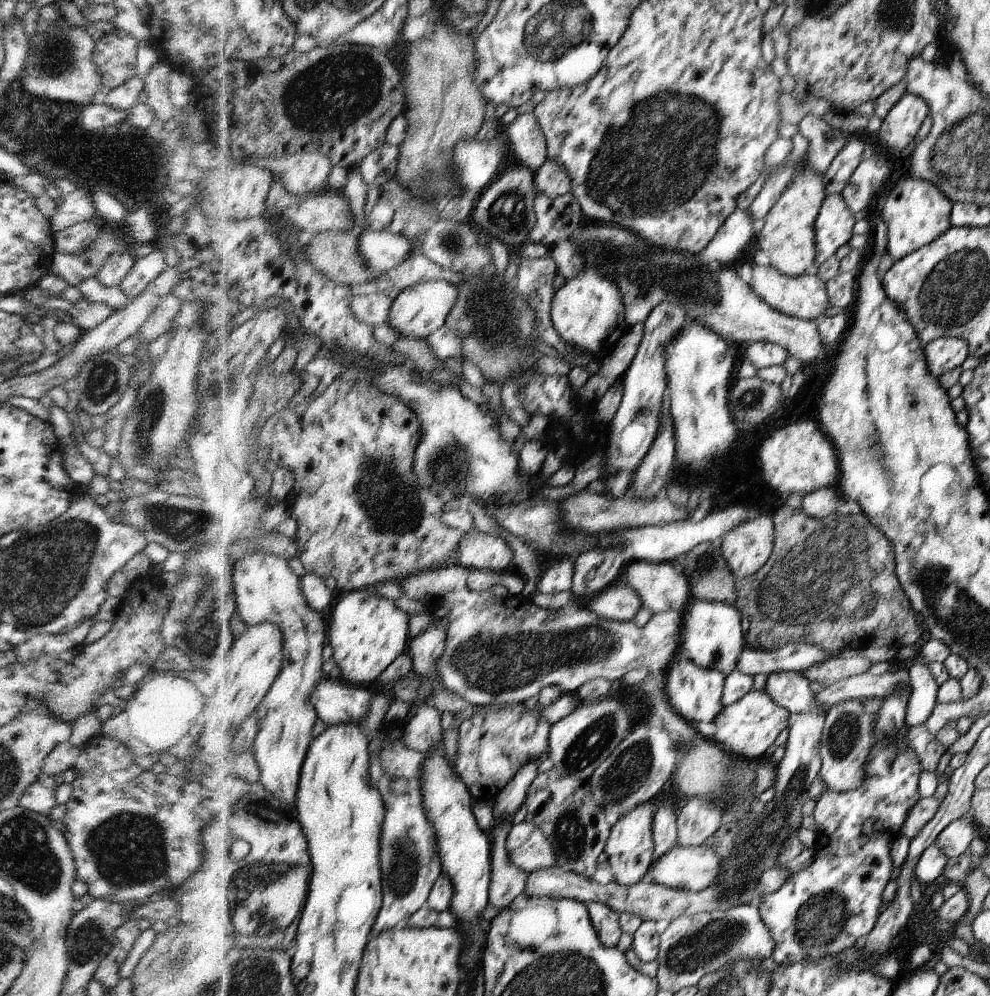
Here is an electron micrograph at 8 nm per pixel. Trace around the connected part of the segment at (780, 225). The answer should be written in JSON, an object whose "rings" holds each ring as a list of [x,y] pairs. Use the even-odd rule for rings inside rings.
{"rings":[[[804,166],[795,174],[792,182],[788,183],[759,225],[758,246],[769,256],[769,264],[782,274],[798,276],[810,266],[816,265],[815,222],[826,197],[824,175],[810,166]]]}

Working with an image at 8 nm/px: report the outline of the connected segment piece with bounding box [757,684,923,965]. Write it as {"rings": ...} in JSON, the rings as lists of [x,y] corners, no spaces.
{"rings":[[[903,685],[898,691],[891,693],[884,700],[877,714],[877,745],[869,754],[868,774],[862,786],[853,791],[838,793],[825,790],[816,800],[813,813],[815,818],[816,840],[814,849],[816,856],[798,874],[791,874],[789,881],[776,892],[764,895],[757,906],[765,926],[772,931],[776,940],[772,960],[780,965],[790,965],[813,961],[822,957],[837,956],[838,953],[856,946],[861,936],[866,936],[878,920],[882,910],[882,890],[892,876],[892,860],[890,860],[890,842],[894,834],[888,832],[884,822],[892,822],[892,830],[902,828],[904,820],[920,801],[920,778],[922,768],[918,764],[915,752],[908,748],[906,734],[910,726],[905,722],[905,714],[911,687]]]}

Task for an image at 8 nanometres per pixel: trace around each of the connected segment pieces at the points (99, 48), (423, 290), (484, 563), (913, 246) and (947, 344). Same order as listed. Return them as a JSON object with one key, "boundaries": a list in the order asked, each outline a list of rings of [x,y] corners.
{"boundaries":[[[[95,21],[80,28],[96,41],[93,59],[107,91],[135,77],[140,41],[133,34],[117,28],[114,21]]],[[[446,280],[428,281],[401,292],[395,299],[389,318],[401,338],[428,339],[446,325],[460,298],[458,286]]],[[[474,528],[459,549],[459,556],[451,564],[464,565],[472,569],[503,572],[513,562],[514,553],[504,538],[491,536]]],[[[910,176],[890,190],[883,208],[883,220],[888,226],[887,252],[895,262],[936,241],[946,230],[952,228],[950,215],[953,203],[953,200],[928,179]]],[[[940,337],[923,347],[929,371],[938,377],[962,366],[969,357],[969,343],[958,337]]]]}

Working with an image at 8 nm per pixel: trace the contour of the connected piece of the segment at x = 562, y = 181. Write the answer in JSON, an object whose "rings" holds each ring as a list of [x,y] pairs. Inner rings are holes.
{"rings":[[[546,161],[534,173],[536,193],[549,197],[559,197],[571,192],[572,181],[564,166],[554,161]]]}

